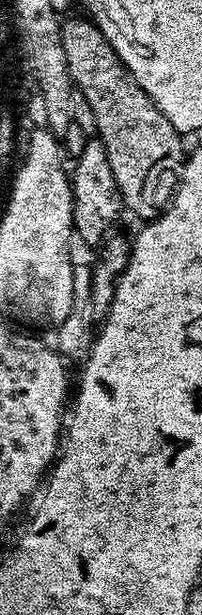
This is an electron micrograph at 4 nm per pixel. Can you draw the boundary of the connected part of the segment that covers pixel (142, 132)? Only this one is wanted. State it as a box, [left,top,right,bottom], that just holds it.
[60,18,186,221]

